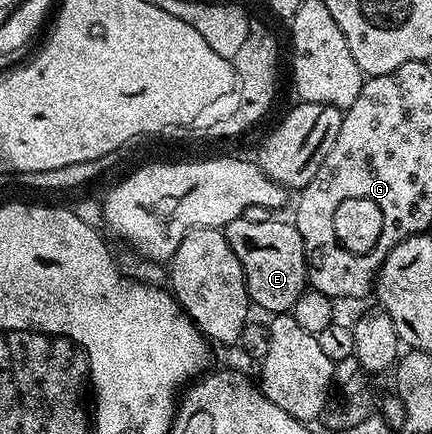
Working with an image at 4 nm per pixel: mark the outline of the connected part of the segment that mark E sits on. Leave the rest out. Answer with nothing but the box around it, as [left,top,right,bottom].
[222,217,309,313]

